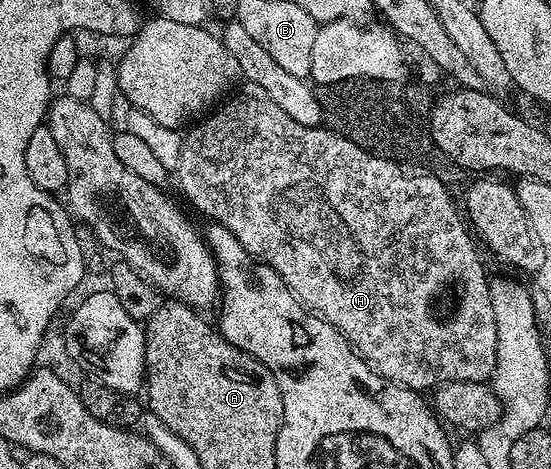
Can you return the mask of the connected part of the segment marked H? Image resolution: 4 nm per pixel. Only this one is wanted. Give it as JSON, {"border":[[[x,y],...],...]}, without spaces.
{"border":[[[243,82],[217,110],[195,122],[182,135],[176,174],[178,187],[186,194],[187,201],[200,214],[207,215],[207,220],[224,225],[224,229],[228,229],[232,237],[236,237],[236,241],[240,241],[240,245],[244,245],[247,253],[254,256],[257,262],[266,263],[276,269],[290,292],[308,310],[328,320],[377,375],[383,375],[390,383],[419,393],[429,392],[442,383],[452,381],[485,383],[493,376],[496,365],[496,317],[492,317],[488,274],[482,268],[482,259],[474,248],[475,236],[459,204],[458,207],[454,204],[449,189],[437,179],[436,174],[403,171],[390,163],[366,158],[362,151],[355,150],[350,143],[345,143],[334,135],[323,134],[315,127],[305,127],[298,121],[292,121],[292,117],[288,117],[288,113],[284,113],[284,109],[280,109],[280,105],[276,105],[276,101],[272,101],[272,97],[268,97],[268,93],[260,89],[260,85],[247,82]]]}

